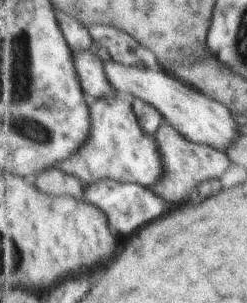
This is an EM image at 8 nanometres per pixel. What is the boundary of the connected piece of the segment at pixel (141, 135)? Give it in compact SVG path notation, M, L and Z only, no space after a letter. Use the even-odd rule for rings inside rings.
M111 94L90 102L90 110L90 140L76 154L58 163L58 167L81 178L87 186L106 177L147 187L155 185L164 176L162 148L156 137L142 128L132 104Z

